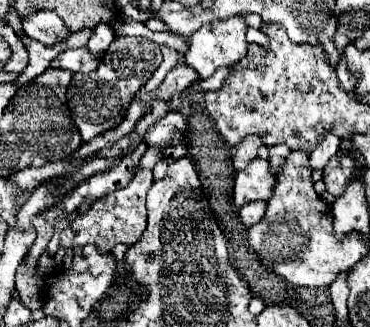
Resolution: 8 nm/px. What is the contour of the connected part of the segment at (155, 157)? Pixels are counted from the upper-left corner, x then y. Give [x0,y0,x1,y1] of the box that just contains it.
[139,149,163,169]

